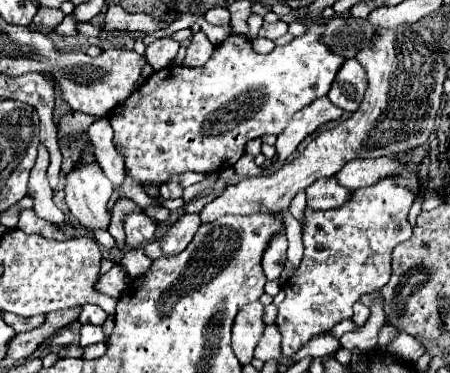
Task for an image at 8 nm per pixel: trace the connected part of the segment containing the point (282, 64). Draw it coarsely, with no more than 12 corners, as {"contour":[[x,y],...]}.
{"contour":[[324,21],[232,33],[108,115],[138,185],[220,173],[328,93]]}

